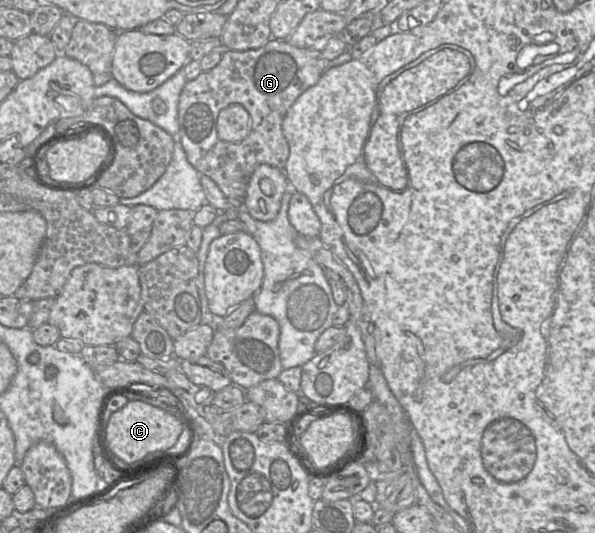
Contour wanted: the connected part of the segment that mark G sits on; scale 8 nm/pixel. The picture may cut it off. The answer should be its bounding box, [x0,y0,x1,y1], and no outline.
[178,38,327,208]

